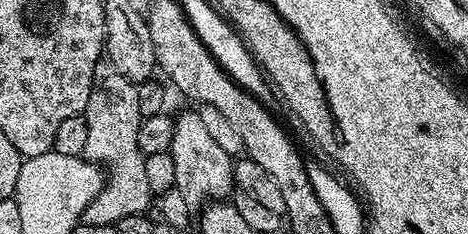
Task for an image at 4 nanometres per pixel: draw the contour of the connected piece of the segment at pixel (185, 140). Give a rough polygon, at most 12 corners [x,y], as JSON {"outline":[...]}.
{"outline":[[195,110],[176,114],[176,189],[190,200],[233,193],[233,155]]}

